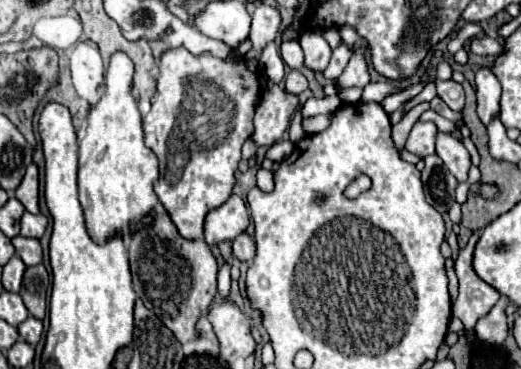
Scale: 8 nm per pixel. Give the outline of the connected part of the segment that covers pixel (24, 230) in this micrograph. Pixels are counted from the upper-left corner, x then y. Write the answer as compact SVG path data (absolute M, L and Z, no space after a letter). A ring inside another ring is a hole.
M25 212L21 218L21 236L25 238L41 238L47 228L47 218L43 214Z

